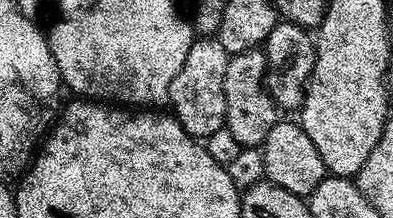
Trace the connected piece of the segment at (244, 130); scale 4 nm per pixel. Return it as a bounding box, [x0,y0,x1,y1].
[223,49,279,148]

